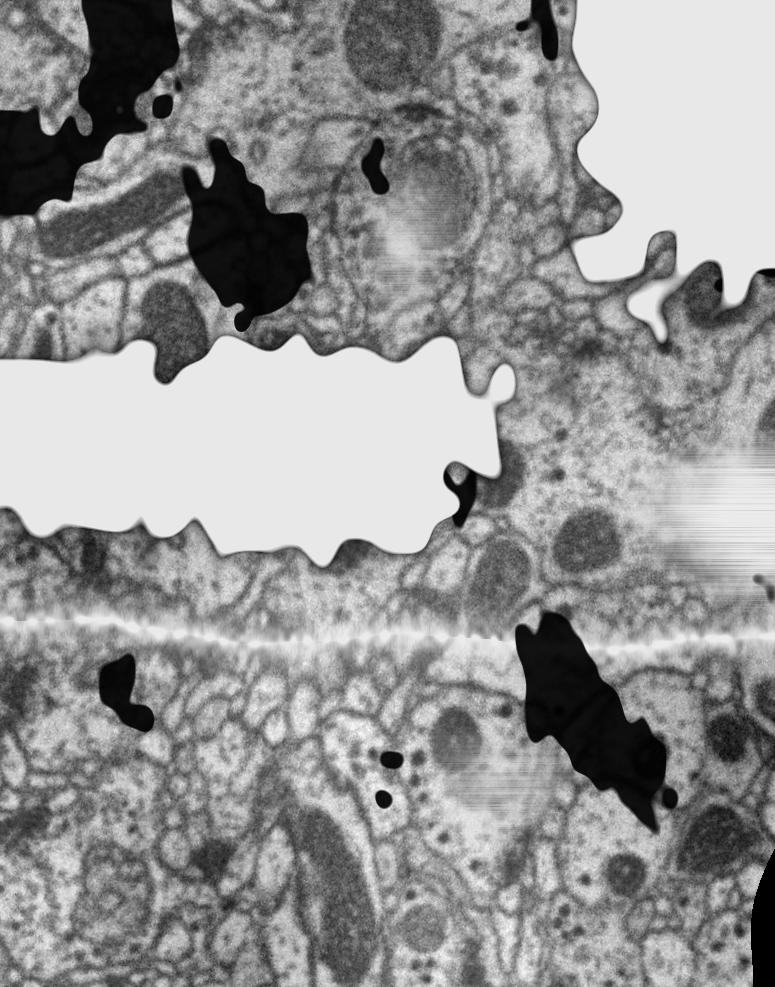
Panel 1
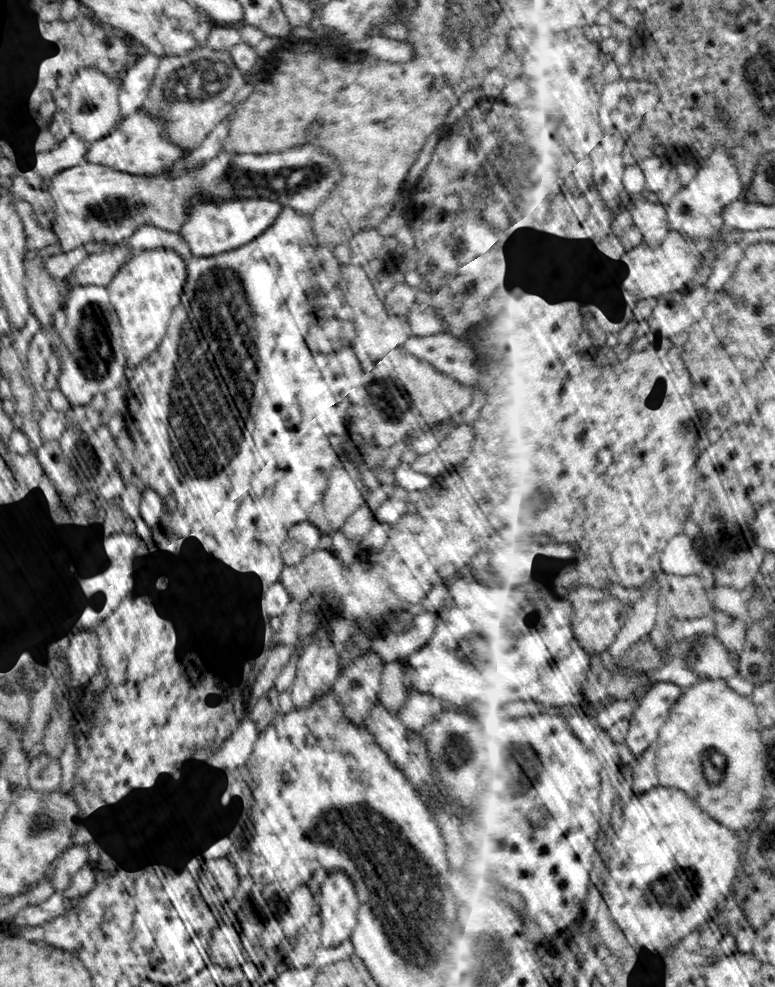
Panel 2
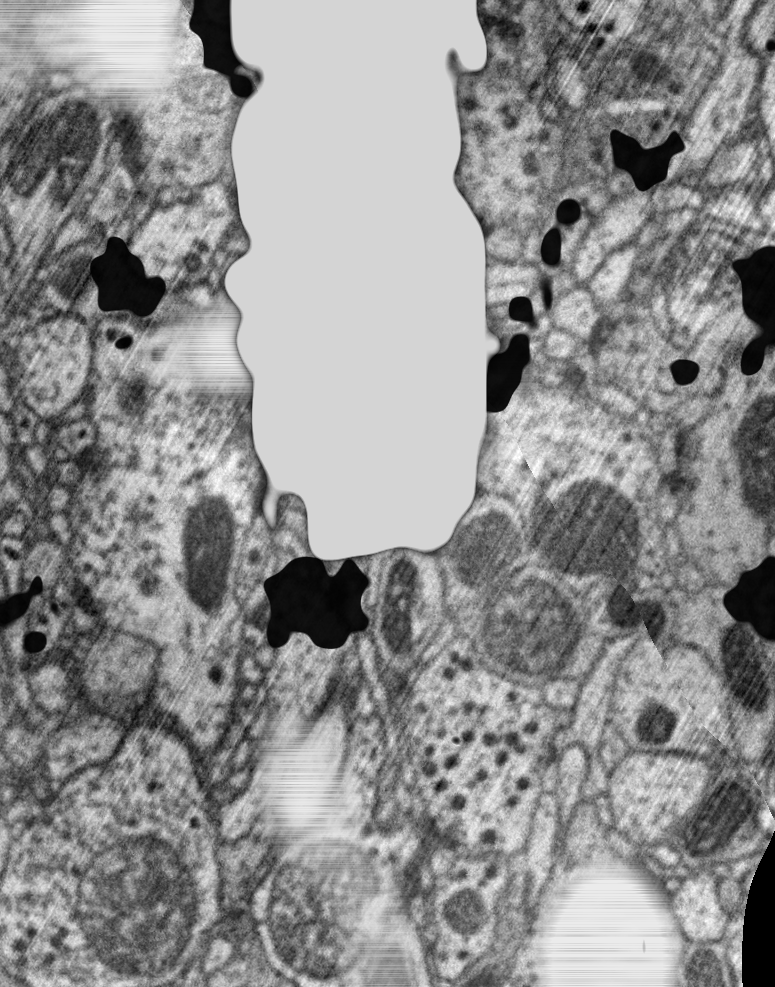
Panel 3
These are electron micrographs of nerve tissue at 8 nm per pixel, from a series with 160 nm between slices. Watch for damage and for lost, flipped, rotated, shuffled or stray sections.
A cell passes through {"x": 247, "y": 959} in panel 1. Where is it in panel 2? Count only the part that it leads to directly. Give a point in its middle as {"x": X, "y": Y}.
{"x": 345, "y": 979}

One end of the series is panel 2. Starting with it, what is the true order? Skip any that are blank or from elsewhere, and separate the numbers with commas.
2, 1, 3

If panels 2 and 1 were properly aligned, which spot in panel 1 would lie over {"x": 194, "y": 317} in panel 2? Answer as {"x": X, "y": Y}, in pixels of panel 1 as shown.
{"x": 146, "y": 328}

